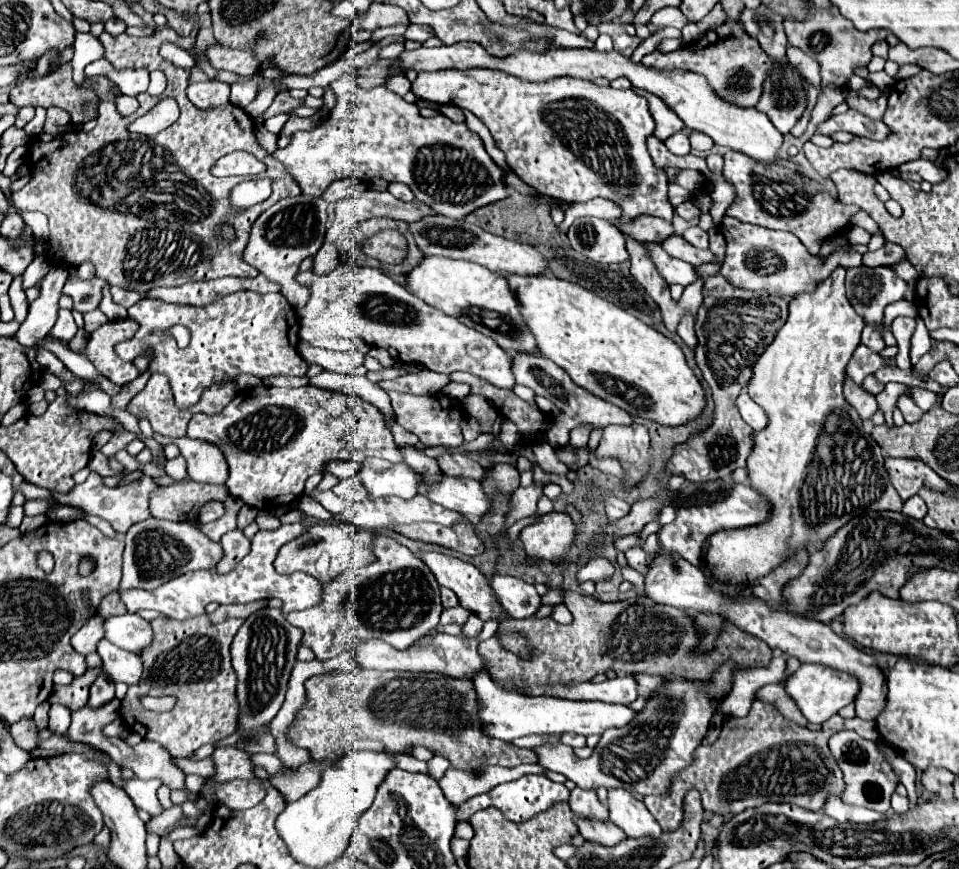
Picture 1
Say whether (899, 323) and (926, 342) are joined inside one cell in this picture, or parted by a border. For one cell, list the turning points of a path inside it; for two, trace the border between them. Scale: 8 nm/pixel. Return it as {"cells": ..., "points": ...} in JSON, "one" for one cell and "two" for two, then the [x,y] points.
{"cells":"two","points":[[913,365],[909,356],[909,352],[911,338],[916,328],[916,317]]}

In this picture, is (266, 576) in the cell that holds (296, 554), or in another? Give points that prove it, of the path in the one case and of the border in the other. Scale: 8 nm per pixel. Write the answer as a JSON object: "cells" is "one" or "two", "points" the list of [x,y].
{"cells":"two","points":[[307,527],[306,532],[280,547],[274,561],[274,567],[281,574],[292,574],[298,571],[313,574],[323,584]]}

